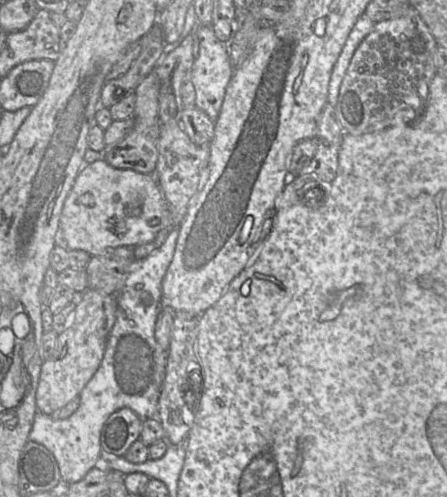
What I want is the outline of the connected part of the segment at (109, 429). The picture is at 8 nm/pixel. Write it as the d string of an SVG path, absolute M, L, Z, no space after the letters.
M125 407L112 413L101 431L102 450L124 456L130 446L140 439L142 423L143 419L130 408Z

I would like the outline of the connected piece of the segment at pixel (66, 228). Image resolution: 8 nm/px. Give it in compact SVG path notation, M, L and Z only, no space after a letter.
M105 160L85 163L70 190L60 216L57 244L64 243L69 250L83 250L98 256L109 249L152 242L170 222L170 212L154 174L143 174L130 169L118 169Z

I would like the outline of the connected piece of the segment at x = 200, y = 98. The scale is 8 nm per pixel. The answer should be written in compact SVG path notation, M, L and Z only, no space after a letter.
M198 25L195 29L195 36L199 41L199 53L190 73L190 81L196 93L195 105L204 111L211 121L215 122L234 71L231 64L229 42L220 41L211 25Z

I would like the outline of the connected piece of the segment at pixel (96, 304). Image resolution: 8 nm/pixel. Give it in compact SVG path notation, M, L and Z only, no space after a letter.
M89 288L78 295L69 325L57 336L53 353L42 363L35 395L37 411L53 415L80 395L102 362L116 310L115 295Z

